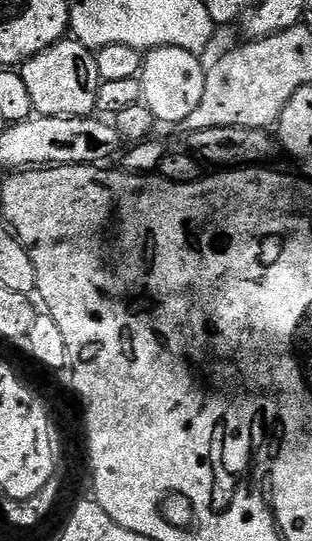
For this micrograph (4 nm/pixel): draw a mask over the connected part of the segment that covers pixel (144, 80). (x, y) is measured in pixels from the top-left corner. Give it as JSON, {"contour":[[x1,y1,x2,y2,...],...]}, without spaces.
{"contour":[[156,46,145,51,142,71,137,77,142,89,141,105,146,106,159,123,185,123,186,118,200,105,207,72,204,62,202,66,202,60,199,55,175,46]]}

